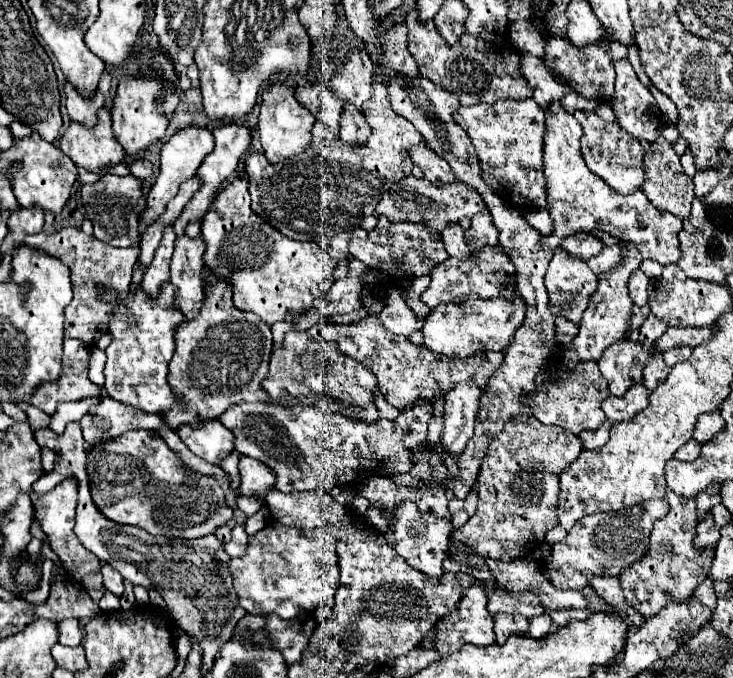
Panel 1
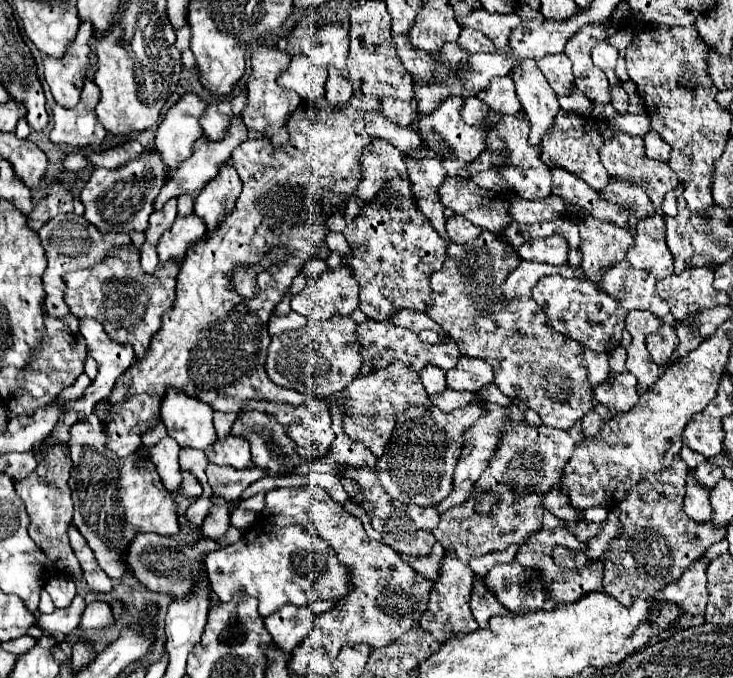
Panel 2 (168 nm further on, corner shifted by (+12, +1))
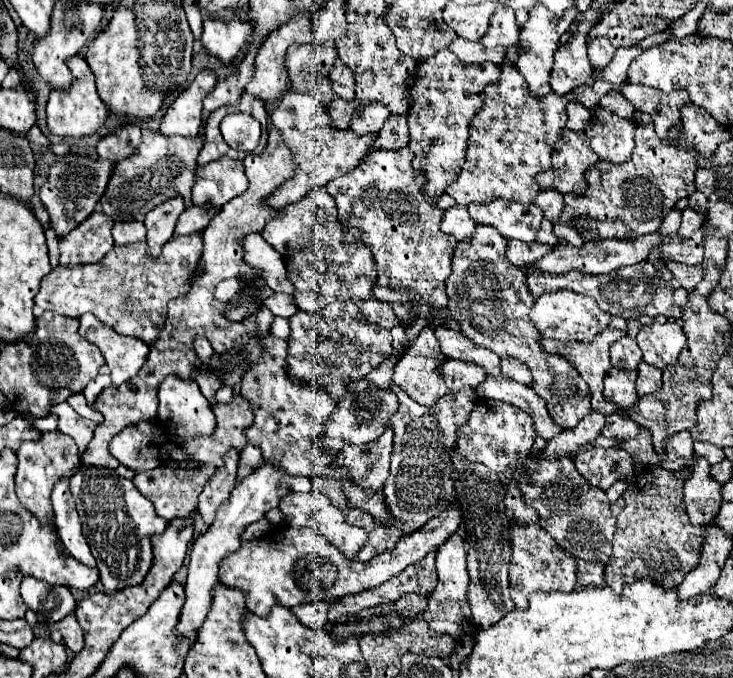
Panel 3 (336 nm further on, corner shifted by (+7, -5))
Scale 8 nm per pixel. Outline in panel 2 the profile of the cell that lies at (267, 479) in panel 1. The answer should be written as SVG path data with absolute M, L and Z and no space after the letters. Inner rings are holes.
M228 435L226 439L218 439L216 443L204 449L210 463L216 465L230 465L236 469L246 469L250 465L250 445L244 437Z

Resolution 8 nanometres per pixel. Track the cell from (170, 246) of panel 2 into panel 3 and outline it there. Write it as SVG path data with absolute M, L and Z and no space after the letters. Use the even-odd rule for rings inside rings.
M189 207L181 213L177 227L175 227L175 235L191 235L191 233L201 233L211 217L215 215L215 209L205 209L205 207Z

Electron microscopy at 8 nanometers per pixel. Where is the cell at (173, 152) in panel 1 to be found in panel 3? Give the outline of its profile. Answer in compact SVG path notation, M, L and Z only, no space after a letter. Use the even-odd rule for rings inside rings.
M201 71L195 81L181 93L161 121L161 133L167 137L197 137L203 123L203 99L213 91L217 79L211 71Z

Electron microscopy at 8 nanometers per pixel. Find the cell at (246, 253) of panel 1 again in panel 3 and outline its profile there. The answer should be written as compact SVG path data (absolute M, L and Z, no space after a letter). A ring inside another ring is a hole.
M229 157L197 167L195 177L193 205L197 207L221 207L247 189L243 161L233 161Z

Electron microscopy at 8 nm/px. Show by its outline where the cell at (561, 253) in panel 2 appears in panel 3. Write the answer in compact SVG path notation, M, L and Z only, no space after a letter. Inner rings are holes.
M517 239L507 241L507 259L523 271L525 271L525 267L533 265L537 259L541 259L549 251L553 251L553 245L545 245L545 243L537 243L537 241L521 243Z

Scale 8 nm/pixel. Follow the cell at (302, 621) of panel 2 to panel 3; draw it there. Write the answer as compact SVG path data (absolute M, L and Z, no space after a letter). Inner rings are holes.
M331 601L321 603L303 603L301 607L293 607L293 615L311 629L327 629L327 609Z

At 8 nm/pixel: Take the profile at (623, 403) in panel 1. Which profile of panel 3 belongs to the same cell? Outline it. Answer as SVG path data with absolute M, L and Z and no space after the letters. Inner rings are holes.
M615 367L609 369L603 389L605 401L621 407L623 411L629 411L629 407L633 407L639 399L635 391L635 379L637 379L635 371L617 371Z

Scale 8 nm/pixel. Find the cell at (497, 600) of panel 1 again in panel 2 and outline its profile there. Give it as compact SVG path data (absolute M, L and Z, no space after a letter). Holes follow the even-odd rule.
M518 561L494 565L488 571L486 581L496 597L500 597L500 603L512 613L536 611L548 599L548 591L540 579L540 573L522 567Z

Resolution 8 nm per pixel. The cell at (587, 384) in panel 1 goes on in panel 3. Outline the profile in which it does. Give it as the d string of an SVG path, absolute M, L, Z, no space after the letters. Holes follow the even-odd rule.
M477 225L471 239L459 241L453 255L453 273L447 277L447 309L451 317L461 325L461 333L477 347L495 351L497 357L521 359L529 371L533 371L533 391L545 399L553 423L565 429L577 427L577 423L591 413L589 385L581 379L577 369L557 353L547 353L541 345L541 333L529 319L533 299L525 289L525 273L513 267L505 259L507 241L493 229Z

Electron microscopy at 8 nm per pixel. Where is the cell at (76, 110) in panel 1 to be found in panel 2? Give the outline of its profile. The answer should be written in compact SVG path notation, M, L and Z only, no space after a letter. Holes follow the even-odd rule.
M84 21L62 59L44 57L44 79L62 107L72 107L80 101L84 73L90 63L90 39L92 23Z

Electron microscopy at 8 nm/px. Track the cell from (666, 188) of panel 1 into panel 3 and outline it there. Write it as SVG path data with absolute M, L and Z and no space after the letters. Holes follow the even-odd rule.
M599 109L587 123L585 135L591 141L593 151L613 163L625 163L631 159L635 145L635 125L633 121L621 119L605 109Z

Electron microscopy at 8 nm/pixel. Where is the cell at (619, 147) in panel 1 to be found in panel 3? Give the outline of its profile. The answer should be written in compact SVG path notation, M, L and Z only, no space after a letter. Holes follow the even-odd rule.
M563 129L559 141L553 147L551 163L553 167L541 175L537 175L537 183L541 187L559 189L561 193L583 195L589 187L585 179L585 171L589 171L599 161L597 153L589 147L583 131Z

